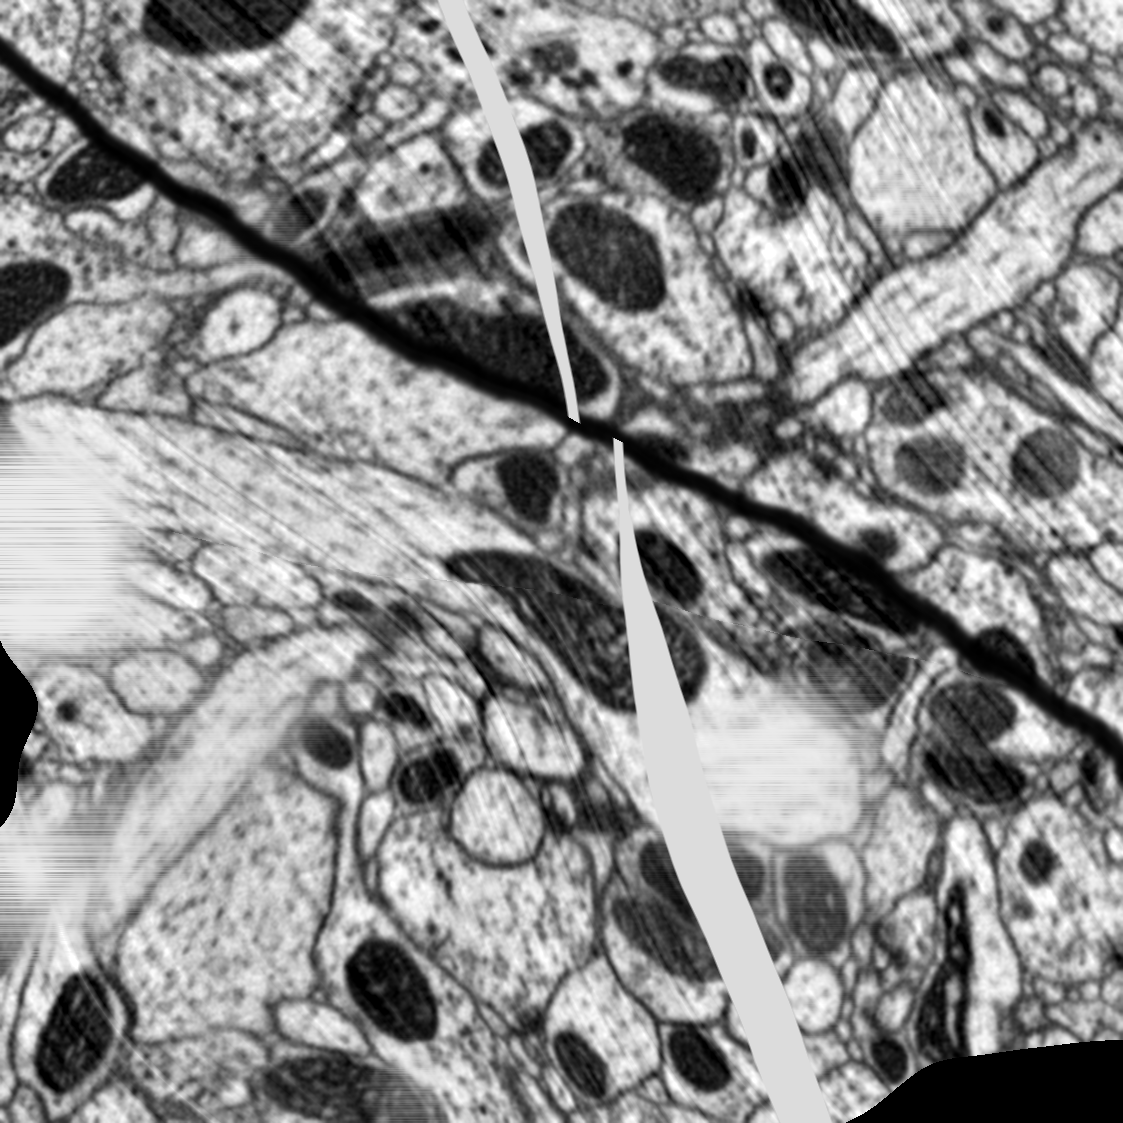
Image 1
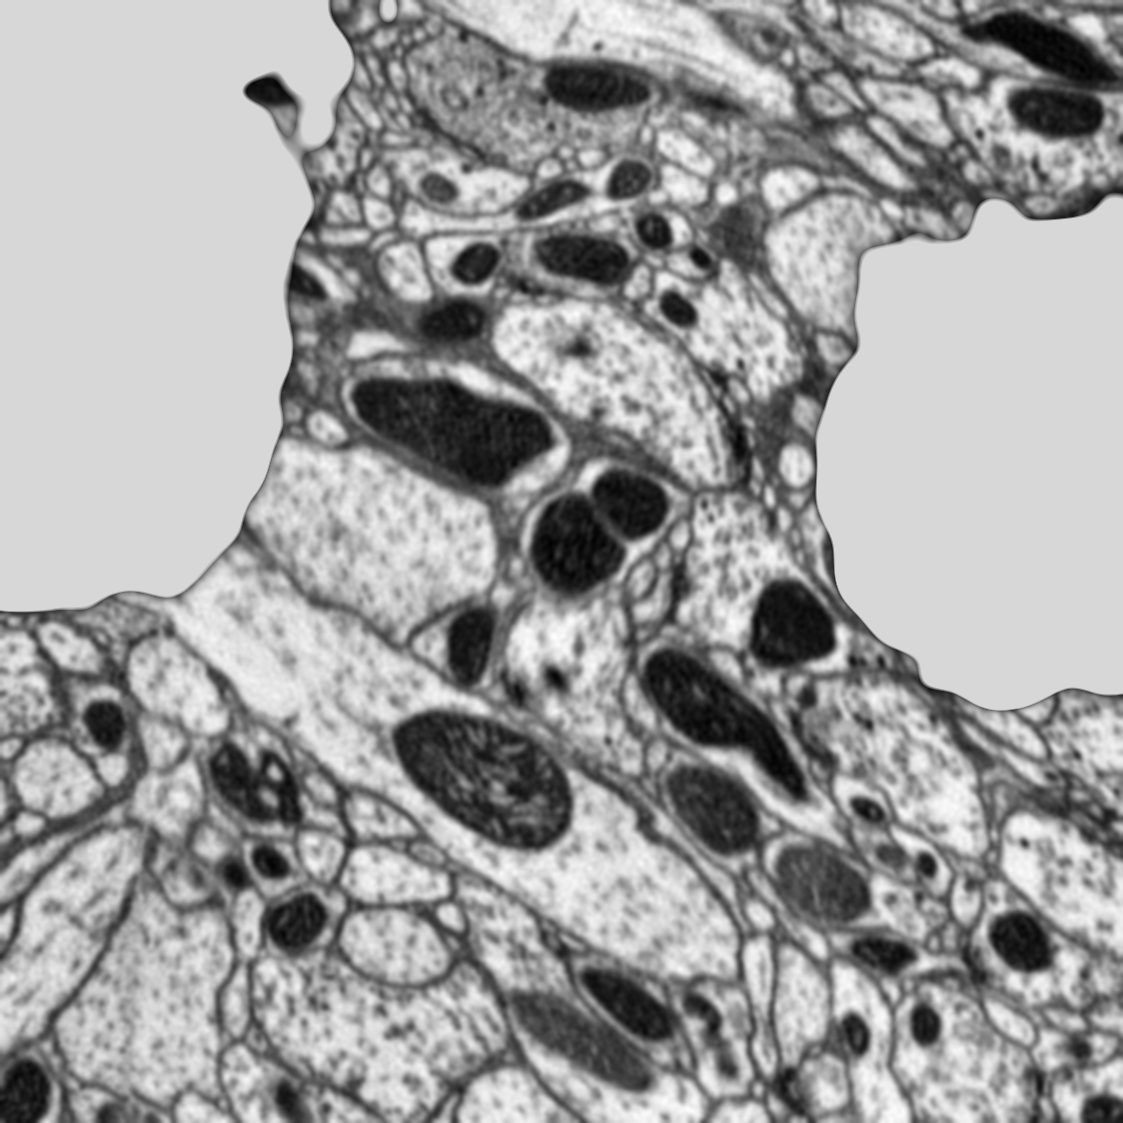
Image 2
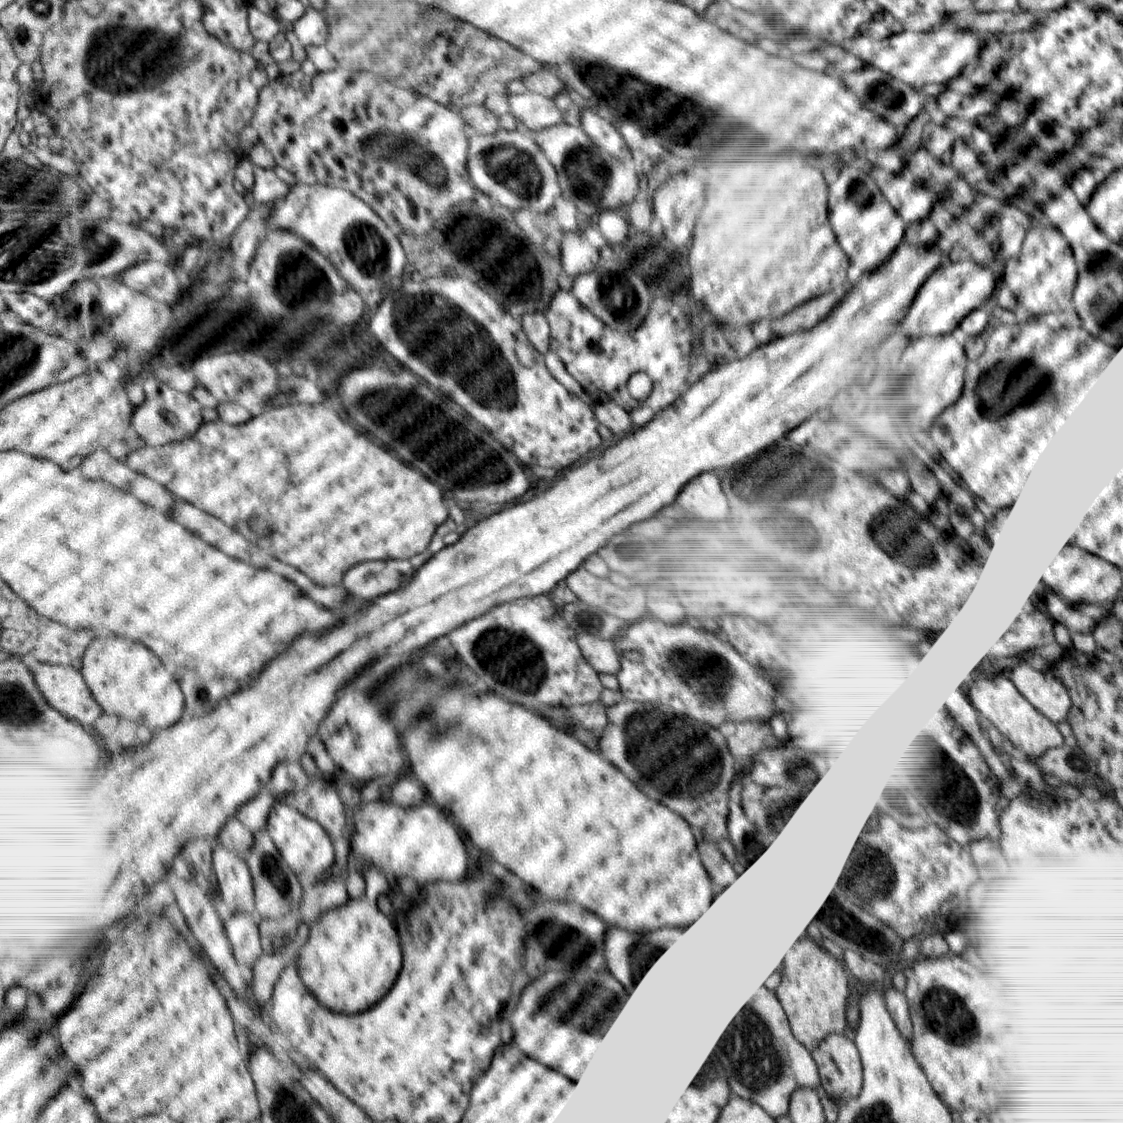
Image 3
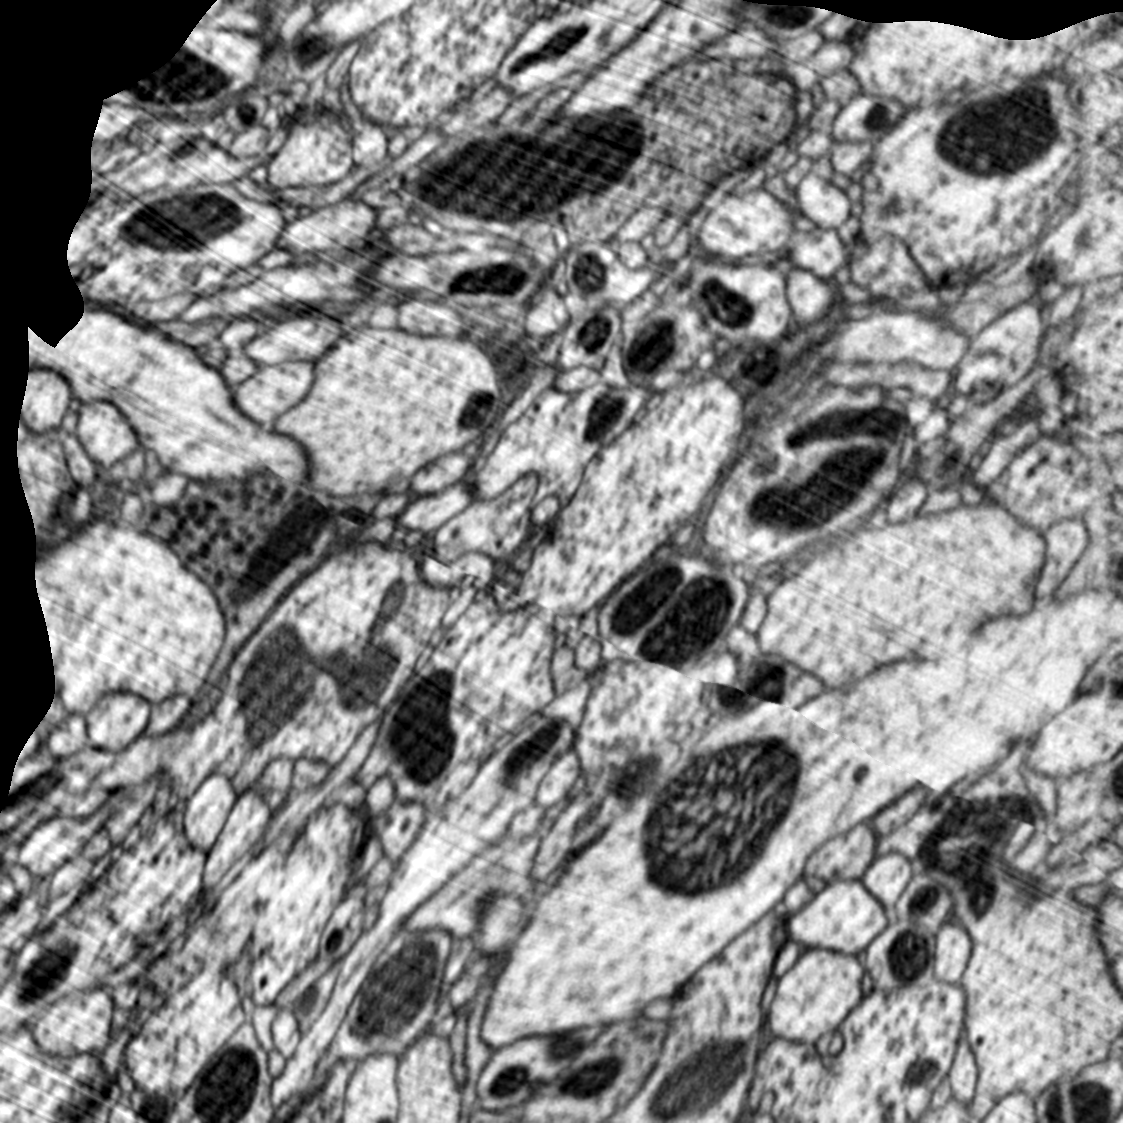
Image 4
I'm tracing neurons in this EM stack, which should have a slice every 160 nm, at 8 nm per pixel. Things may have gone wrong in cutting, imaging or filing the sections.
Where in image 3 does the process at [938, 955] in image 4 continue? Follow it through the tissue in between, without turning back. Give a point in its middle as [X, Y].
[235, 881]

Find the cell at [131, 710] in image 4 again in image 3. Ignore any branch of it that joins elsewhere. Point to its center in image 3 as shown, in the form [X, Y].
[1078, 578]

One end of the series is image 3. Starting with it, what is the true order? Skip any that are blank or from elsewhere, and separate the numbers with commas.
3, 1, 2, 4

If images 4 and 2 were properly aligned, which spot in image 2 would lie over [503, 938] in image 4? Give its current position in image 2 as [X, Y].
[701, 855]

